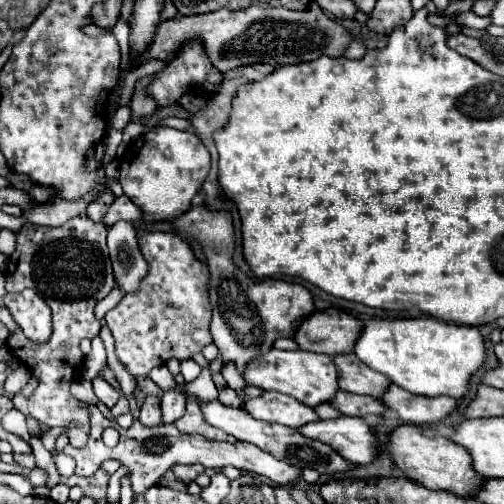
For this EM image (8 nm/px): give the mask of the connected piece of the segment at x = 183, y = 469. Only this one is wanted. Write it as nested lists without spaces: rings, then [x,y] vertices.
[[[177,464],[177,466],[173,468],[177,480],[183,480],[185,484],[191,482],[191,480],[195,480],[203,470],[205,470],[205,468],[203,468],[201,464],[191,464],[191,466],[179,466],[179,464]]]

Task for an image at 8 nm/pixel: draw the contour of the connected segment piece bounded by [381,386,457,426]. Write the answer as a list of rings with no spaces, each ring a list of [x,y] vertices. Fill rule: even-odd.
[[[391,386],[387,394],[383,394],[383,404],[399,414],[405,424],[435,424],[445,420],[455,408],[457,400],[447,396],[435,398],[419,398],[415,394],[407,394],[399,386]]]

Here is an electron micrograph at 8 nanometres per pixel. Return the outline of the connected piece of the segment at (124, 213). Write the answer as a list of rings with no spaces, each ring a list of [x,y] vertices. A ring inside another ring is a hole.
[[[119,196],[115,198],[113,206],[107,210],[107,218],[105,224],[113,226],[119,220],[127,220],[127,222],[135,222],[139,220],[139,210],[135,210],[135,204],[127,198],[127,196]]]

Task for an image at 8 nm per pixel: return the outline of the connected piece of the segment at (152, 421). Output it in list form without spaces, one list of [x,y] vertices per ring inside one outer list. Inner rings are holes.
[[[145,396],[143,400],[143,406],[141,406],[141,414],[139,414],[139,420],[141,424],[145,426],[157,426],[159,424],[159,398],[157,396]]]

